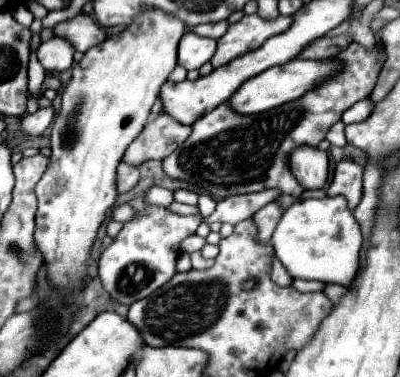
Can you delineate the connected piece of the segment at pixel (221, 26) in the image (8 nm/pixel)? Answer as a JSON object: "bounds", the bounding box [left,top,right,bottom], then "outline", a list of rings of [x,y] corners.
{"bounds":[193,22,229,38],"outline":[[[215,22],[215,24],[203,24],[203,26],[195,26],[193,32],[195,34],[205,34],[209,38],[221,38],[227,32],[227,24],[229,22]]]}

